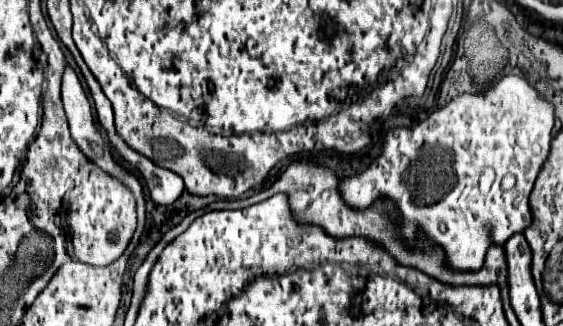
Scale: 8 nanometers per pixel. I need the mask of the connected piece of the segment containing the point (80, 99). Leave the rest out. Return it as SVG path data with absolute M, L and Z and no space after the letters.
M68 67L64 71L64 81L62 81L62 101L64 101L64 109L66 109L66 115L68 115L68 123L70 123L70 133L72 133L72 139L80 145L80 149L84 151L84 155L90 159L90 161L96 161L106 173L112 173L116 177L122 177L122 181L132 189L132 193L136 195L136 201L138 203L146 203L146 197L144 197L144 187L140 183L140 179L126 171L118 161L114 161L114 155L112 155L112 145L106 141L106 137L100 133L100 129L96 127L96 121L92 117L92 109L90 109L90 103L88 103L88 97L82 89L82 83L78 79L78 75L74 73L72 67Z

